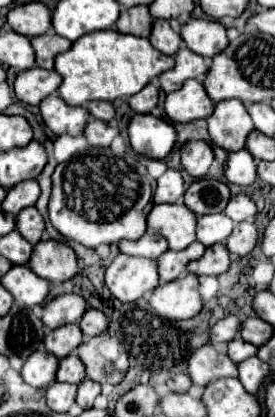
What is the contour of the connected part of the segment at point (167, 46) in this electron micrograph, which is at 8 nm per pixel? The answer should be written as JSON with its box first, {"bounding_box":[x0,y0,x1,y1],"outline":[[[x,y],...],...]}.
{"bounding_box":[148,20,182,56],"outline":[[[166,20],[152,22],[152,32],[150,32],[148,40],[156,50],[160,50],[162,54],[168,54],[168,56],[172,56],[180,48],[180,42],[182,42],[180,34],[174,32]]]}

